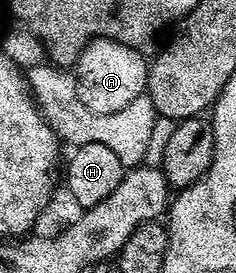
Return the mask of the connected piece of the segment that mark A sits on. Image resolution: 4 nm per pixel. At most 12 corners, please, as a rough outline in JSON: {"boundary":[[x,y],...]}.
{"boundary":[[93,38],[74,68],[82,100],[112,114],[145,93],[145,53]]}

